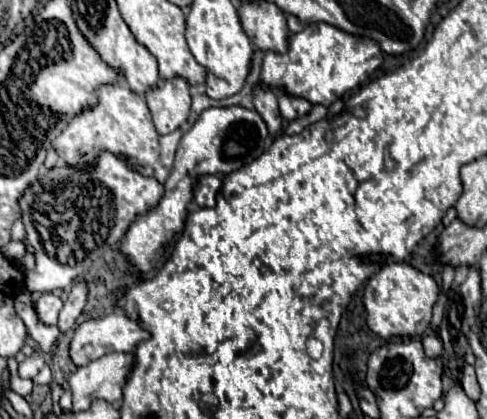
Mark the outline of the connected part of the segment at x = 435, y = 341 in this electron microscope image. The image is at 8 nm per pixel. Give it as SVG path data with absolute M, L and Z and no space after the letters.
M433 334L423 336L423 348L429 358L441 358L441 340Z

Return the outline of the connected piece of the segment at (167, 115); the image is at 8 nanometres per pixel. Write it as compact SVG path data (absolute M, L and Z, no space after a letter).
M183 78L163 80L155 90L145 94L153 124L159 134L169 134L185 126L191 110L189 84Z

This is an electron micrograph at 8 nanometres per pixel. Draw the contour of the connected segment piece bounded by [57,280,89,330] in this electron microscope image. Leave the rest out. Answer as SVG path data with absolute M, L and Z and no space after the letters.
M79 280L79 282L73 284L73 288L71 288L71 292L69 292L65 304L63 304L63 310L59 314L57 326L61 330L73 328L75 320L83 314L83 308L85 308L85 302L87 302L87 292L89 292L89 288L87 288L85 280Z

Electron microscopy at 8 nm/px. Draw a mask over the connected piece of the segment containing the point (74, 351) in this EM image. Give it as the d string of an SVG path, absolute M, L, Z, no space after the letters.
M109 314L109 316L103 316L103 318L89 318L85 320L77 330L75 330L75 336L73 336L73 342L71 342L71 360L77 364L77 366L85 366L109 352L131 352L135 350L141 340L147 340L149 338L149 332L143 330L135 320L131 320L129 316L125 314Z

